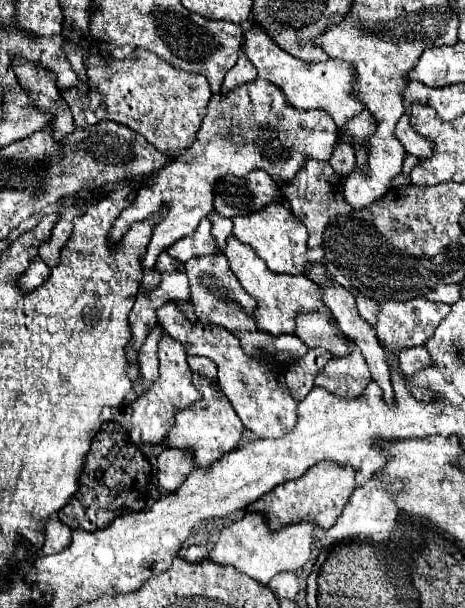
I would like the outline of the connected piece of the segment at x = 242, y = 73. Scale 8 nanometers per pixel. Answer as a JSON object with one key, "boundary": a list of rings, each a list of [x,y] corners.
{"boundary":[[[241,54],[239,60],[237,60],[237,64],[227,72],[225,82],[221,86],[221,94],[227,94],[233,88],[237,88],[239,84],[247,84],[247,82],[251,82],[255,78],[257,78],[257,70],[253,68],[253,64],[249,64],[249,60],[245,58],[245,54]]]}

